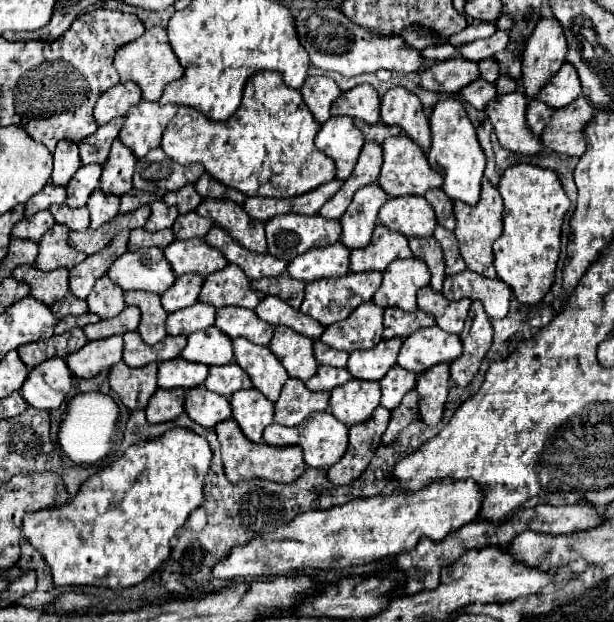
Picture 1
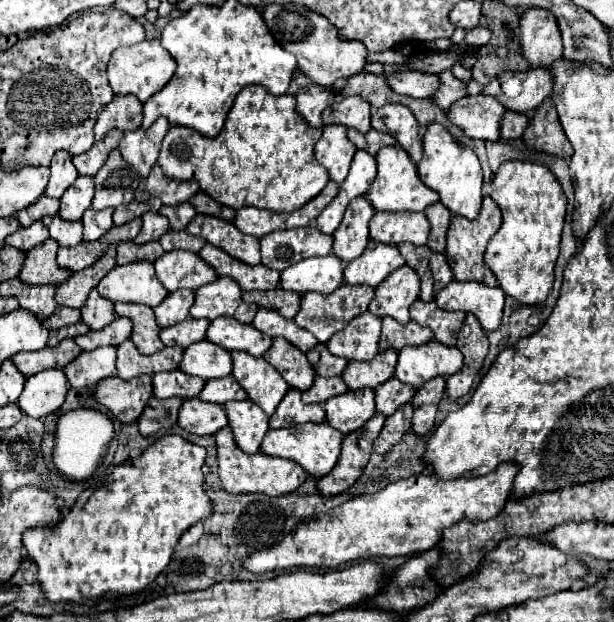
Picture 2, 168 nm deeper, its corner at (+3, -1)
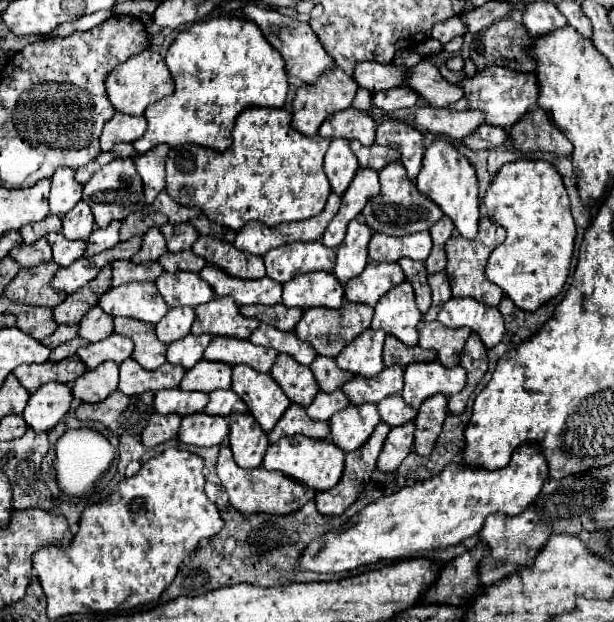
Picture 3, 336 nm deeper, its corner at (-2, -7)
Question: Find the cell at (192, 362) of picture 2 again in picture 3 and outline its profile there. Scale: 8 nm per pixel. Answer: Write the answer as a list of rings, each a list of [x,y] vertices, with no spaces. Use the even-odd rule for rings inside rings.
[[[200,360],[198,366],[190,368],[182,382],[182,390],[200,390],[200,392],[214,392],[218,388],[230,388],[232,384],[232,366],[226,362],[210,362]]]

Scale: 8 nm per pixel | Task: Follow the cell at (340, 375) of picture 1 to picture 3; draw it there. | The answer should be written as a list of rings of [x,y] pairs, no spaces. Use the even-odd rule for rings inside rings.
[[[342,390],[334,392],[318,392],[314,402],[306,408],[308,416],[314,420],[330,420],[330,416],[350,404],[348,396]]]

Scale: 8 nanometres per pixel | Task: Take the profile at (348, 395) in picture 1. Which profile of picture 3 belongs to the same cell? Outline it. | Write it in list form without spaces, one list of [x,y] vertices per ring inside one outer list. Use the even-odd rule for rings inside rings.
[[[350,404],[330,418],[330,438],[344,452],[352,452],[370,438],[378,422],[380,414],[374,404]]]

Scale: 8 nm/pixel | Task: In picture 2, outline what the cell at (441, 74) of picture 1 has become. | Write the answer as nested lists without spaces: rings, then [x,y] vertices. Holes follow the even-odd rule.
[[[397,72],[387,78],[387,86],[403,96],[411,98],[429,98],[439,86],[437,74],[421,74],[421,72]]]

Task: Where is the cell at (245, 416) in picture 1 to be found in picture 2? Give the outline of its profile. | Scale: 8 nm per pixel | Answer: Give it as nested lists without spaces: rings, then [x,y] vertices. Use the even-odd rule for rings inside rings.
[[[251,400],[229,402],[225,404],[225,412],[229,418],[229,428],[233,430],[233,438],[237,446],[245,454],[259,452],[261,440],[269,430],[269,416]]]

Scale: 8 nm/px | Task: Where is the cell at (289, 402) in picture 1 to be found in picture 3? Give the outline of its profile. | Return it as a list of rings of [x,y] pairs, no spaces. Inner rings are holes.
[[[292,404],[292,406],[282,414],[282,418],[280,418],[278,424],[274,426],[274,430],[268,434],[268,440],[270,440],[270,442],[276,442],[276,440],[280,440],[282,436],[292,436],[292,434],[304,434],[304,436],[310,436],[310,438],[328,438],[330,426],[328,426],[328,422],[312,420],[312,418],[306,414],[304,406]]]

